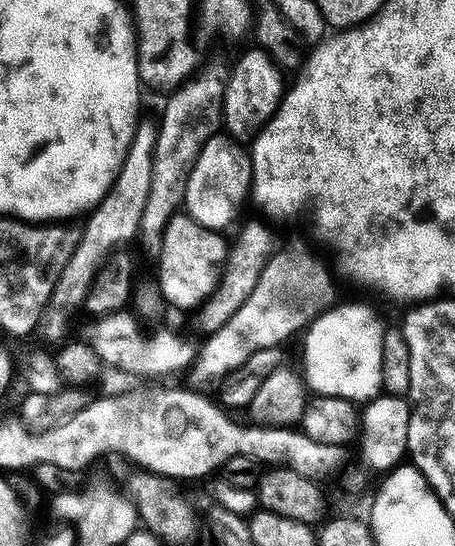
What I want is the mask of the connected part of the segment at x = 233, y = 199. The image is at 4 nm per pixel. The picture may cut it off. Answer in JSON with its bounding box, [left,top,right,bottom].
[184,134,252,230]

